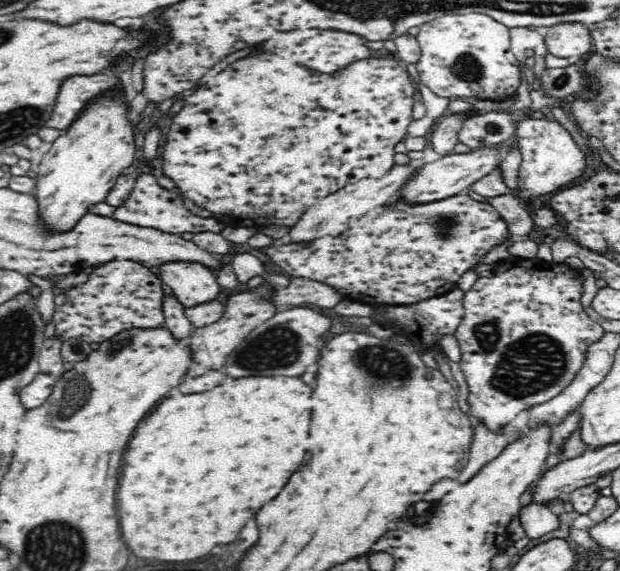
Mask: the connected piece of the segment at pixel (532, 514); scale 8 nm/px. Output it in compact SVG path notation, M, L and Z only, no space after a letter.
M528 503L519 509L517 513L521 526L530 539L542 537L554 529L558 529L558 516L543 505L538 503Z

